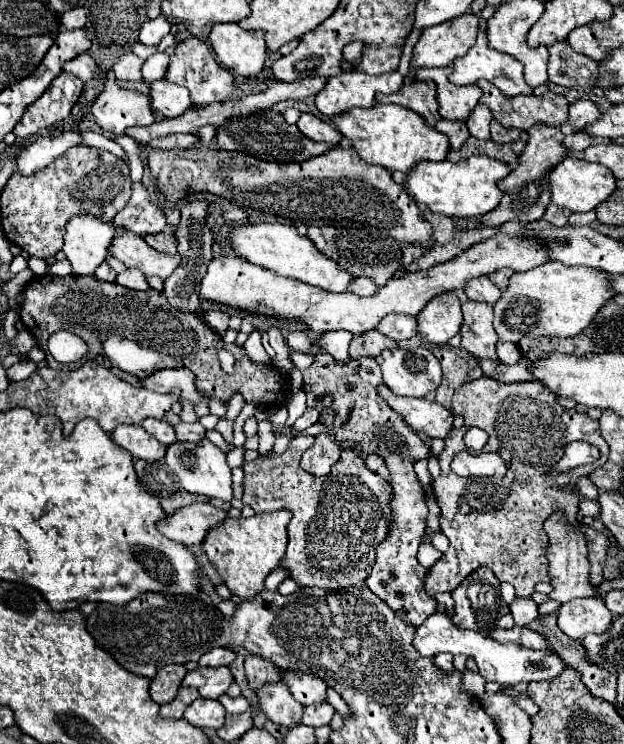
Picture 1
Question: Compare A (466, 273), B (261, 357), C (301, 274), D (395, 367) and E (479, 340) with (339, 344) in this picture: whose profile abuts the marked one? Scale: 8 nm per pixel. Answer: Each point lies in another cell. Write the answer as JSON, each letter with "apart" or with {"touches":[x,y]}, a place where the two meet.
{"A":{"touches":[338,330]},"B":"apart","C":"apart","D":"apart","E":"apart"}

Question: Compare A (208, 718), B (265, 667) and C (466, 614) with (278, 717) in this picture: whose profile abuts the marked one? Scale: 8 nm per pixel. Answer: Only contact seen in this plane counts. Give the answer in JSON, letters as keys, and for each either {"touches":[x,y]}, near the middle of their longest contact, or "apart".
{"A":"apart","B":{"touches":[266,684]},"C":"apart"}

